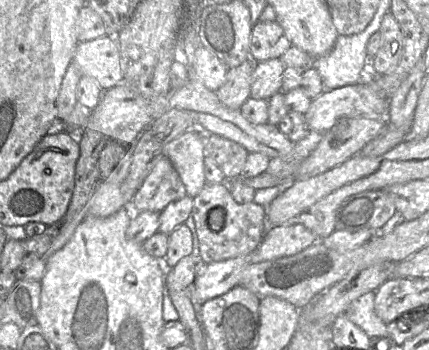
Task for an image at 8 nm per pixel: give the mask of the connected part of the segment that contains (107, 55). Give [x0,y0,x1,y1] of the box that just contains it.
[73,36,125,91]

